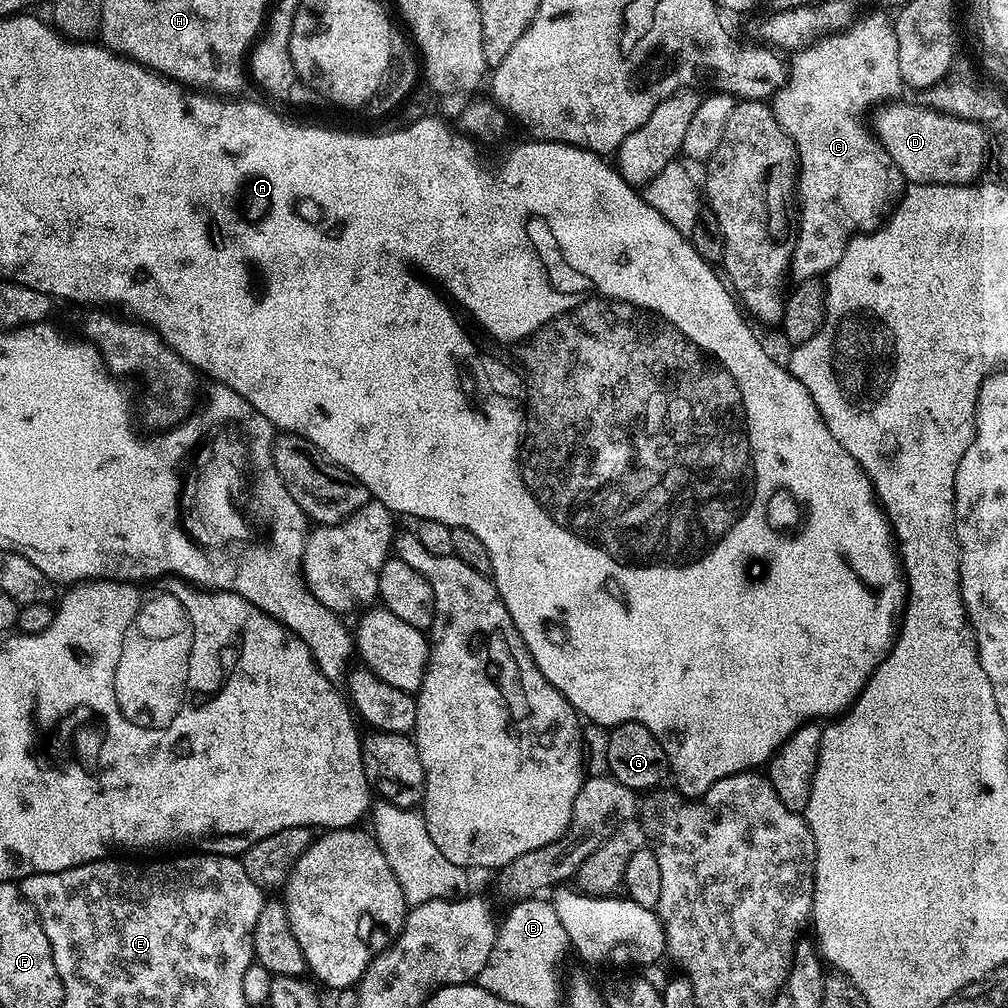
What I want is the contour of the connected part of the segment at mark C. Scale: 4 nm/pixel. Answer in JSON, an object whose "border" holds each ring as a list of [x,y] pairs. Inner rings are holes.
{"border":[[[872,12],[861,20],[853,19],[843,30],[812,40],[810,46],[800,48],[793,56],[796,57],[792,64],[790,60],[786,68],[787,79],[771,97],[770,107],[782,130],[792,137],[798,157],[798,235],[792,249],[790,272],[793,277],[796,275],[797,281],[802,281],[831,272],[853,236],[876,231],[891,216],[906,181],[876,139],[875,131],[864,125],[868,108],[875,109],[899,97],[896,95],[902,89],[893,17],[884,12]]]}

